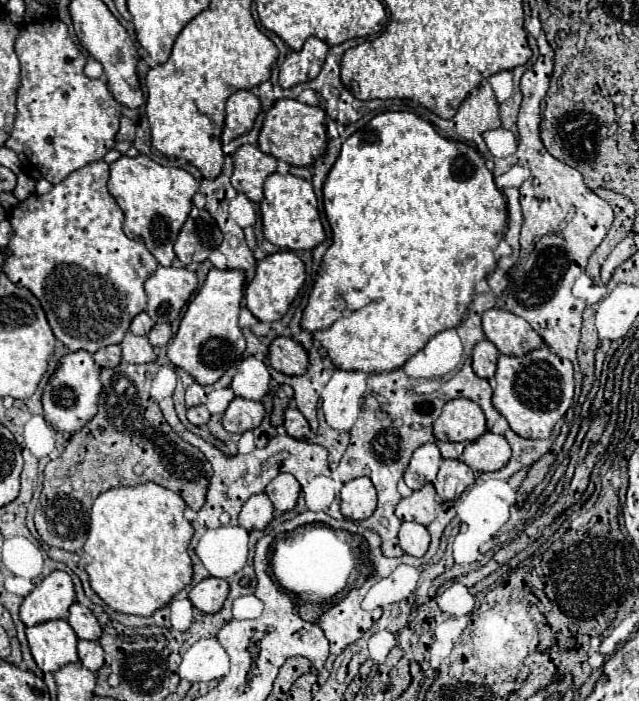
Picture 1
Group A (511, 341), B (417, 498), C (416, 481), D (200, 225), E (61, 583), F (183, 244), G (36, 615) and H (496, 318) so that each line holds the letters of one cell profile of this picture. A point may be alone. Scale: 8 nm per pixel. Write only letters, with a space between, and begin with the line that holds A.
A H
B
C
D F
E G

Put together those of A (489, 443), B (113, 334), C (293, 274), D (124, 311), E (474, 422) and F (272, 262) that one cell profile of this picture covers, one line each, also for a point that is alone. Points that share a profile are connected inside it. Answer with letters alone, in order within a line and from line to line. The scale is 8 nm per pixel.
A
B D
C F
E

